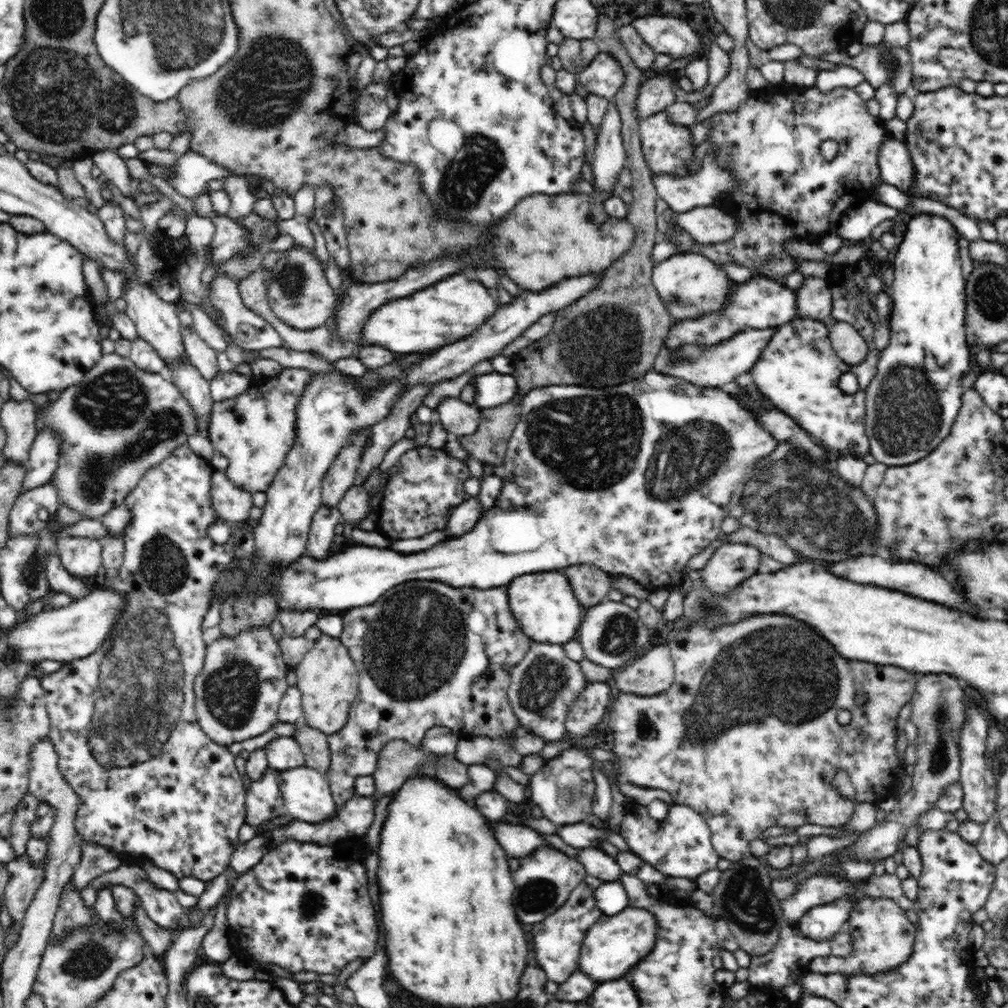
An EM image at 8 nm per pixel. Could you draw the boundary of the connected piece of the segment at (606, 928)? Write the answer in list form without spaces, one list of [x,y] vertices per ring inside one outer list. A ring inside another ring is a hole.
[[[626,907],[612,916],[604,914],[591,926],[585,937],[578,969],[598,982],[608,982],[624,976],[655,948],[658,926],[656,919],[655,914],[644,907]]]

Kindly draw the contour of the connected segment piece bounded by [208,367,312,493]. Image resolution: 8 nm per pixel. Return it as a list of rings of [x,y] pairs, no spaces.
[[[283,367],[278,375],[268,378],[262,386],[249,388],[240,396],[214,403],[208,437],[216,451],[229,461],[225,474],[236,487],[250,493],[265,492],[278,470],[284,466],[284,460],[292,450],[296,407],[311,376],[312,372],[306,369]]]

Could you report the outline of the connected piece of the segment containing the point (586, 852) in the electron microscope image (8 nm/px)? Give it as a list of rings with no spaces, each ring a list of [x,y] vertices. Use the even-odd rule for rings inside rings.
[[[580,848],[576,860],[580,861],[587,875],[596,877],[602,882],[615,882],[623,874],[618,861],[601,848]]]

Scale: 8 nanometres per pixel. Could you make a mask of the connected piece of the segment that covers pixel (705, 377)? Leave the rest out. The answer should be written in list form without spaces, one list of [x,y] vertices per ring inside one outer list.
[[[776,328],[747,329],[714,346],[688,344],[680,346],[680,349],[664,349],[662,345],[654,358],[652,369],[676,375],[700,388],[720,389],[724,383],[735,379],[739,374],[744,374],[744,371],[749,371],[758,362],[775,332]]]

